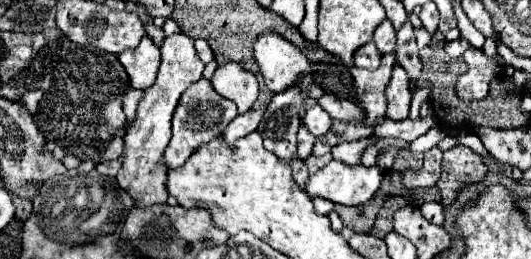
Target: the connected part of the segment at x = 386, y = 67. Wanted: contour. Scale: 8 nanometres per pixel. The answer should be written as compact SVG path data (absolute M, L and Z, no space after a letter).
M390 52L390 54L382 56L382 64L374 72L372 70L364 70L364 68L356 68L356 66L350 68L350 74L354 78L358 106L366 108L368 124L374 124L386 112L384 88L390 82L394 66L396 66L396 54Z

